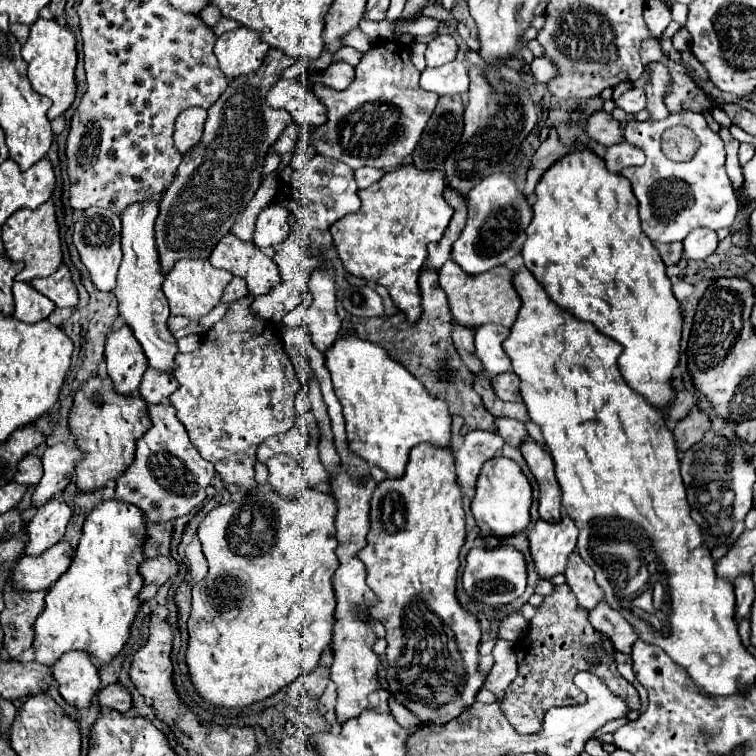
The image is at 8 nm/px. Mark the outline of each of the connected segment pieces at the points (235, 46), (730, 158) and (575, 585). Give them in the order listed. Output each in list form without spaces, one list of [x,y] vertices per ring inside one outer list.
[[[250,28],[224,32],[214,44],[214,56],[218,58],[218,66],[228,78],[256,72],[264,62],[268,50],[270,46],[264,44]]]
[[[728,128],[720,130],[720,138],[726,144],[726,172],[728,172],[728,178],[730,178],[732,186],[734,186],[734,190],[740,190],[740,186],[744,184],[742,166],[738,162],[738,146],[740,146],[740,142],[732,138],[732,134],[730,134]]]
[[[576,552],[570,554],[564,576],[566,576],[566,584],[572,588],[572,592],[578,598],[578,604],[582,608],[590,610],[600,600],[604,600],[604,594],[594,580],[594,570],[590,570],[586,566],[586,562],[580,558],[580,554],[576,554]]]

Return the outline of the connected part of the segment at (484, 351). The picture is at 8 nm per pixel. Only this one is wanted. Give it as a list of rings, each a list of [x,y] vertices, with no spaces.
[[[484,324],[476,328],[476,354],[482,366],[494,376],[500,372],[510,372],[512,364],[506,356],[502,342],[510,334],[510,328],[500,324]]]

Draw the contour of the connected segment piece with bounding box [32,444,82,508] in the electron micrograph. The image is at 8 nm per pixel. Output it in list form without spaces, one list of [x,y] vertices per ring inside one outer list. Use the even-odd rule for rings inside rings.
[[[74,444],[50,446],[42,456],[44,476],[32,494],[32,506],[40,508],[54,496],[62,494],[68,482],[74,478],[74,466],[80,460],[80,450]]]

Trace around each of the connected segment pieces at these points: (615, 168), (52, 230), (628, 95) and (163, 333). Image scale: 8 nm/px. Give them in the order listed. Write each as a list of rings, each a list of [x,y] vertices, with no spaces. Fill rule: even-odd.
[[[620,142],[616,146],[610,146],[606,150],[606,156],[604,156],[604,162],[606,162],[606,168],[610,172],[620,172],[622,168],[628,168],[628,166],[642,166],[644,164],[644,154],[628,144],[628,142]]]
[[[52,200],[44,202],[36,210],[30,210],[30,208],[16,210],[2,226],[2,242],[4,242],[6,256],[12,262],[24,262],[24,266],[32,272],[32,276],[28,278],[54,274],[62,262],[62,248],[60,248],[58,222],[56,222]]]
[[[630,88],[620,98],[616,98],[614,104],[622,108],[626,114],[638,114],[640,110],[646,108],[646,94],[642,88]]]
[[[140,202],[132,204],[122,212],[122,264],[118,270],[118,286],[114,290],[118,298],[118,308],[120,316],[124,322],[134,330],[136,340],[140,342],[150,368],[158,372],[172,374],[176,366],[176,354],[178,354],[178,344],[172,332],[168,330],[168,302],[162,294],[162,280],[164,274],[160,272],[160,260],[158,260],[158,250],[154,244],[154,220],[158,216],[158,204],[156,202]]]

